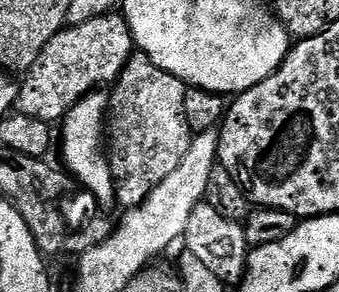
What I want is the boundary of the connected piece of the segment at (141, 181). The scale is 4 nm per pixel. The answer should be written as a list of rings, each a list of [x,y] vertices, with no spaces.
[[[142,55],[132,56],[119,80],[114,82],[109,93],[109,160],[120,206],[142,204],[185,159],[193,138],[186,119],[187,90],[181,79]]]

